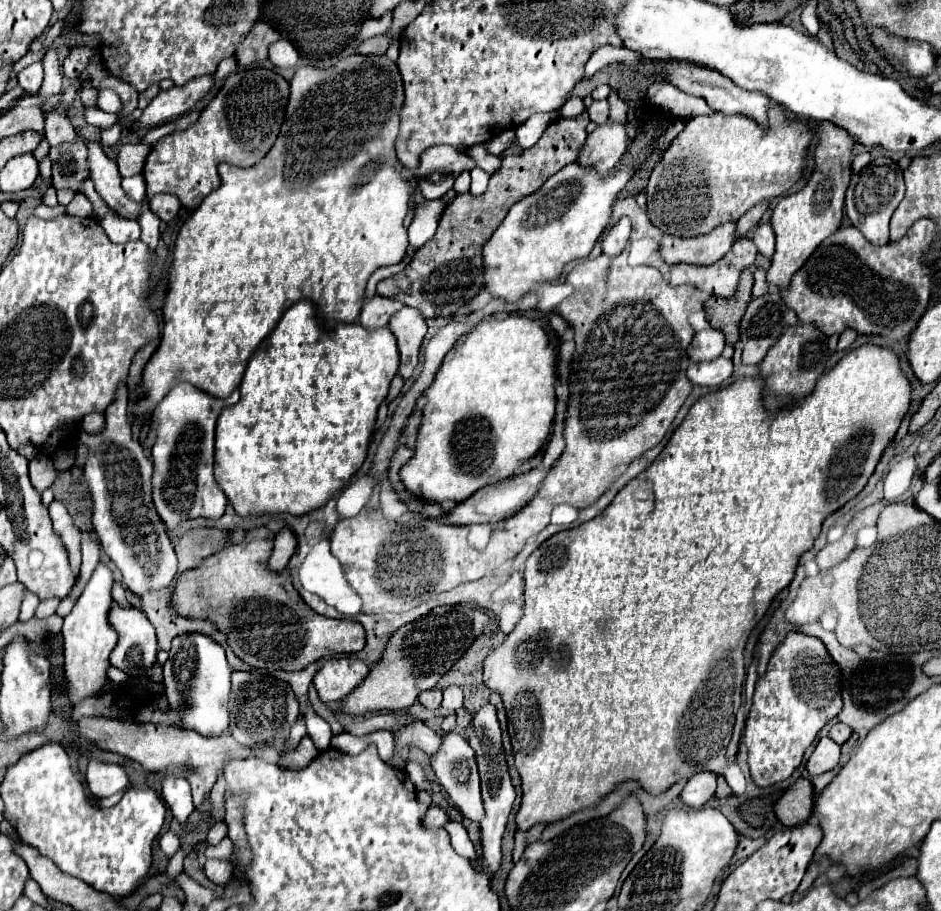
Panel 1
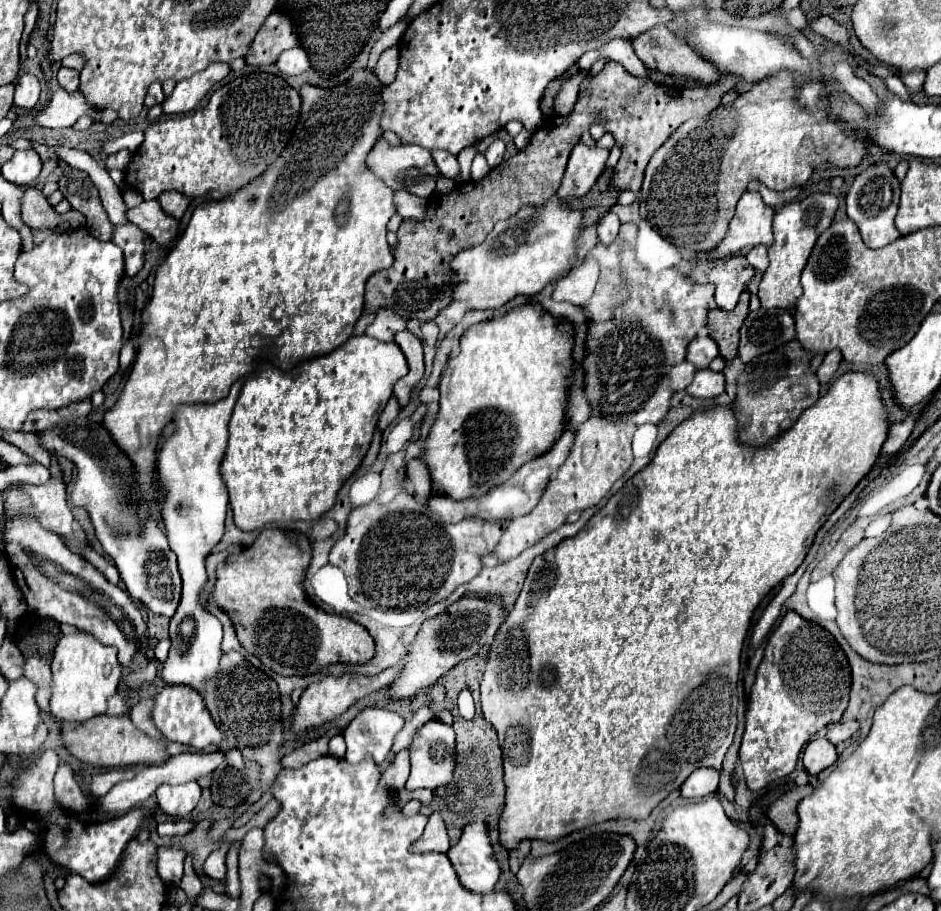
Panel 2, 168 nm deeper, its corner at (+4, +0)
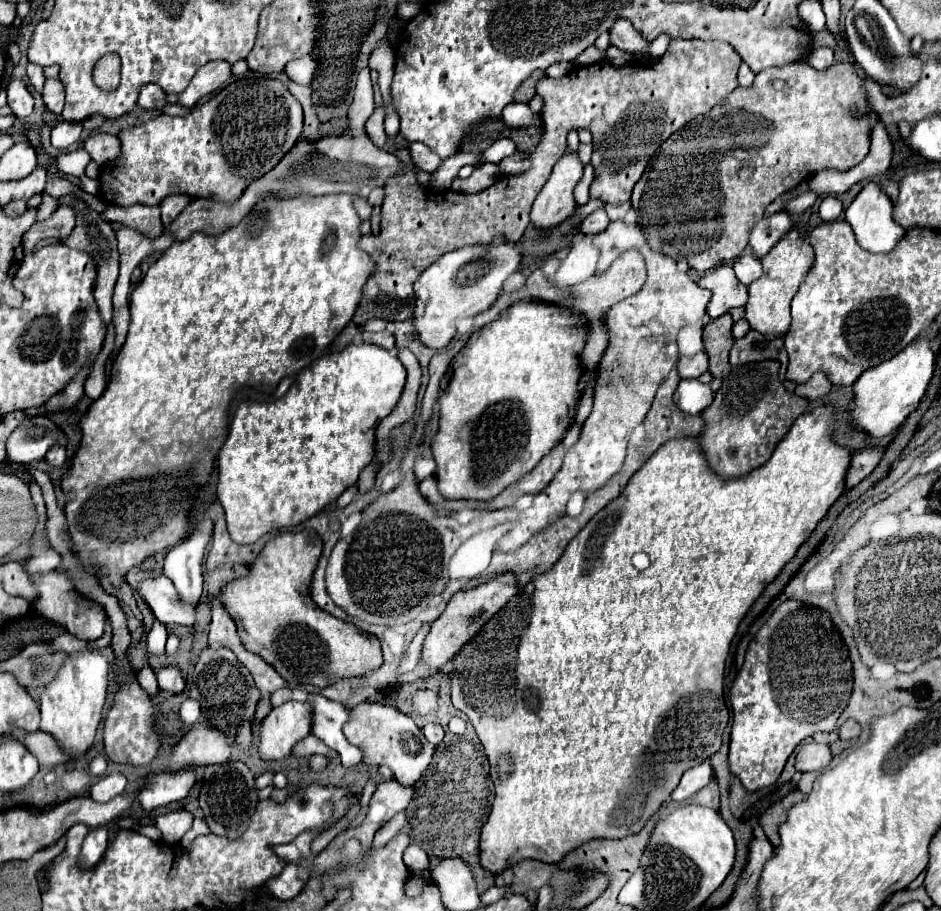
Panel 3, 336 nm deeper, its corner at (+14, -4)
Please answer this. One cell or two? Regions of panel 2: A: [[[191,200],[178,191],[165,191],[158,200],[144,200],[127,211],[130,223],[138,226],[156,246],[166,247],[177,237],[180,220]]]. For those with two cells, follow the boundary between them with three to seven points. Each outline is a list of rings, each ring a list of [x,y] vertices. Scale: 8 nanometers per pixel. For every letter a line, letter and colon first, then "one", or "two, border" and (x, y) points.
A: two, border (156, 200), (164, 211), (179, 221)

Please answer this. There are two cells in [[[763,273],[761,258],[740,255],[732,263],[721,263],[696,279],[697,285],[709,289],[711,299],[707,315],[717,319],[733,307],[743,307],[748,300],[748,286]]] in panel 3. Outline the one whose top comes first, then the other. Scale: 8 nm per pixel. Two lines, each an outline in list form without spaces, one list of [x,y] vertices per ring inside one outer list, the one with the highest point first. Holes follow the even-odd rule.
[[[752,254],[738,256],[732,261],[731,266],[734,268],[738,281],[745,286],[750,286],[763,273],[761,258]]]
[[[721,263],[696,279],[697,285],[709,289],[711,299],[707,315],[717,319],[733,307],[743,307],[748,300],[748,286],[741,284],[731,263]]]

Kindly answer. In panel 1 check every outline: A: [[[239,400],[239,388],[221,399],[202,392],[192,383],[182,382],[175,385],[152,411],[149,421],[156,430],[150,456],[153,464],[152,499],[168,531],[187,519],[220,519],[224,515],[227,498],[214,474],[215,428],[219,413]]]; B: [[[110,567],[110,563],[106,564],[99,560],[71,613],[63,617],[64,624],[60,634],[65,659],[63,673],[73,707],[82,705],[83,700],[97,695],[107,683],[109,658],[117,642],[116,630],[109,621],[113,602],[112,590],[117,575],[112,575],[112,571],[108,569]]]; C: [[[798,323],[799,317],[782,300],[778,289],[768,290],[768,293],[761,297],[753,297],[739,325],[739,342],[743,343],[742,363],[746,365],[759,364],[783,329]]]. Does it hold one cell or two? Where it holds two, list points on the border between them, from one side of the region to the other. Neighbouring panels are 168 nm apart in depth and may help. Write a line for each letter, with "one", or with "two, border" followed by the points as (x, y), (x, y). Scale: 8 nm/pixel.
A: one
B: one
C: one

